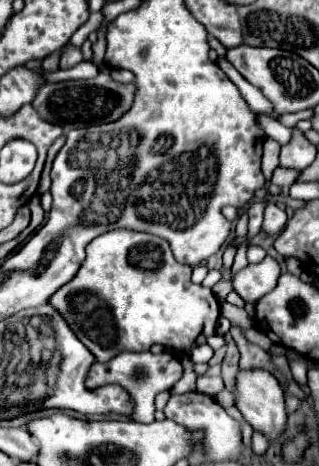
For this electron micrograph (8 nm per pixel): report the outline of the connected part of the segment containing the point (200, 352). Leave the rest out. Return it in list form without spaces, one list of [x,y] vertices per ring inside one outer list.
[[[203,343],[203,345],[193,347],[191,353],[189,353],[189,357],[191,357],[193,363],[207,363],[213,357],[213,349],[207,343]]]

